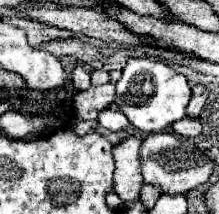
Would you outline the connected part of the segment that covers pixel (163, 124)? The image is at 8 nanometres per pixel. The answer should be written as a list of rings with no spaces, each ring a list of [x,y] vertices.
[[[130,59],[116,83],[116,105],[128,117],[128,121],[146,133],[158,133],[172,123],[186,117],[186,107],[190,101],[190,85],[182,73],[176,73],[164,61],[150,59]]]

